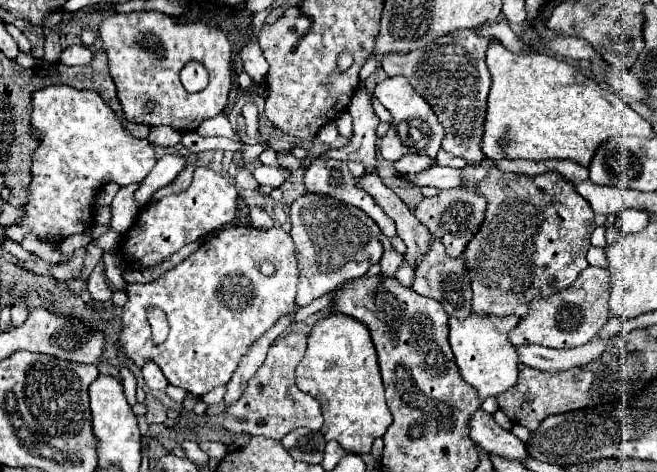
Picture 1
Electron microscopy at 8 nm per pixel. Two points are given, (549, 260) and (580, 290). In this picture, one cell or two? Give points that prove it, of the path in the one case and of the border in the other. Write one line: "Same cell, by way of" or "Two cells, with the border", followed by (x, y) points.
Two cells, with the border (519, 319), (528, 314), (533, 299), (551, 296), (571, 286), (572, 282), (575, 282), (576, 278), (582, 273), (582, 270), (588, 268), (589, 265)

